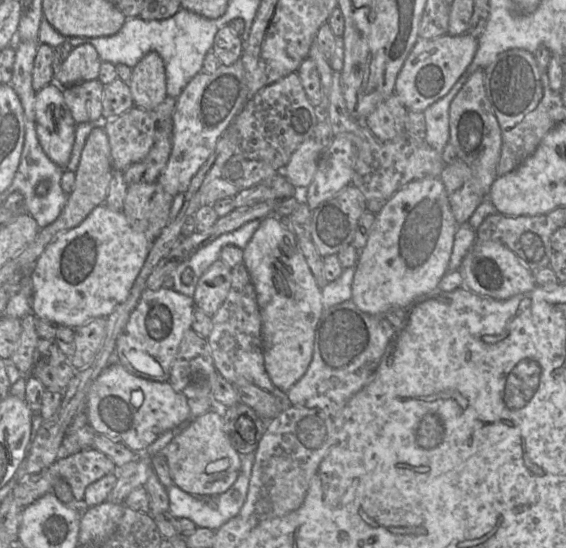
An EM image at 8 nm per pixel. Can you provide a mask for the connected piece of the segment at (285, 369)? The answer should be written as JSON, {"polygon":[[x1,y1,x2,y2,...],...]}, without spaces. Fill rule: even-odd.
{"polygon":[[266,216,261,220,243,249,243,264,255,288,260,310,265,369,275,389,278,389,276,391,286,394,305,374,312,360,315,330,323,310,321,289,310,271,294,233,282,227,274,216]]}

